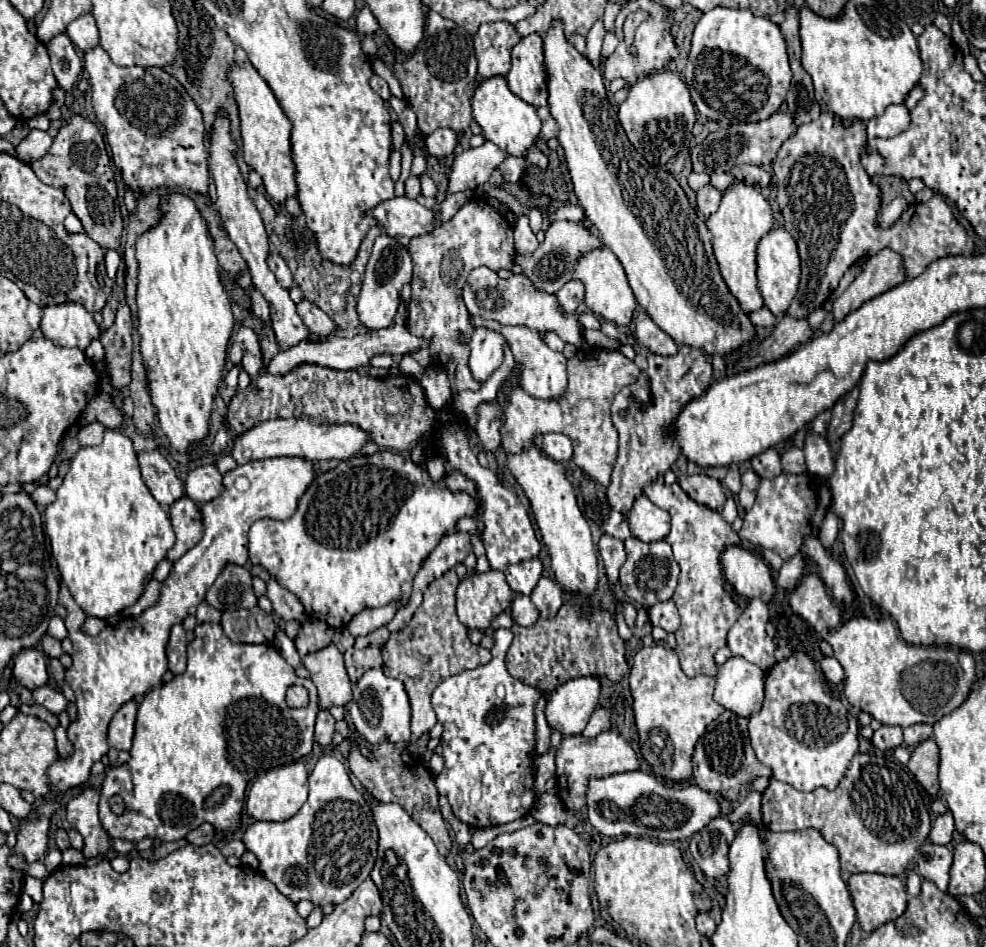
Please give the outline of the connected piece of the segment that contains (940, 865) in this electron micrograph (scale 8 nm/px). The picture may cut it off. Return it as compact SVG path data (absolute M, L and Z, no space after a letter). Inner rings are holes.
M923 844L917 854L917 872L939 886L939 890L947 890L949 884L949 868L953 862L953 852L949 846L939 844Z

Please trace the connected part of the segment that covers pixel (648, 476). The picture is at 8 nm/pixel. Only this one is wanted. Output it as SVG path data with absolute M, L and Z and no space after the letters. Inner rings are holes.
M681 346L675 356L663 358L649 354L647 360L649 368L641 372L637 382L623 388L611 406L613 424L619 430L619 456L605 494L609 506L623 516L627 516L633 502L643 494L643 488L663 476L679 458L679 446L663 434L663 426L675 418L675 410L679 410L687 398L695 398L695 394L703 394L703 390L707 390L713 374L709 356L699 348Z

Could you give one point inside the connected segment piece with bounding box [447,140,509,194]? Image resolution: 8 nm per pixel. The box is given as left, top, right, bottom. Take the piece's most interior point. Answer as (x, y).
(474, 166)

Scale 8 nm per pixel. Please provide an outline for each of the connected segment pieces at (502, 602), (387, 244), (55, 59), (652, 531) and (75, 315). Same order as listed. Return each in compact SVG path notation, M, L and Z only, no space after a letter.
M489 570L485 574L469 574L457 588L457 616L469 628L485 630L493 618L507 610L513 602L505 574Z
M387 234L379 236L375 240L367 270L365 270L365 280L361 286L359 302L357 302L357 312L359 320L369 328L369 330L379 330L387 328L393 324L393 318L397 314L397 306L401 302L401 288L411 282L411 272L413 272L413 262L409 256L409 250L397 242L397 238L391 238Z
M61 32L53 36L49 42L45 42L45 46L47 46L51 68L59 86L63 86L63 90L71 90L71 86L79 80L79 74L83 70L81 56L77 54L73 42L65 32Z
M643 496L639 498L639 502L635 502L627 522L635 538L639 538L641 542L657 542L669 534L671 518L665 510L661 510L647 496Z
M63 302L63 304L53 304L47 306L43 312L43 320L41 320L41 330L45 338L51 338L51 342L55 342L57 346L65 346L65 348L81 348L85 350L89 346L91 340L101 336L101 328L99 324L93 320L93 314L87 312L81 304L77 302Z

